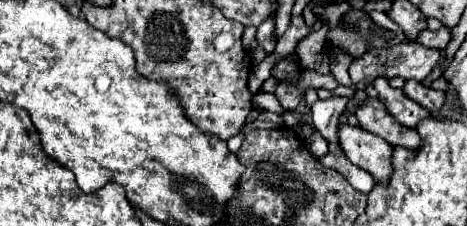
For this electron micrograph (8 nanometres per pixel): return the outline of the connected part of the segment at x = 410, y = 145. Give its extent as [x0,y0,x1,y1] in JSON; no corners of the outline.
[356,99,420,149]

